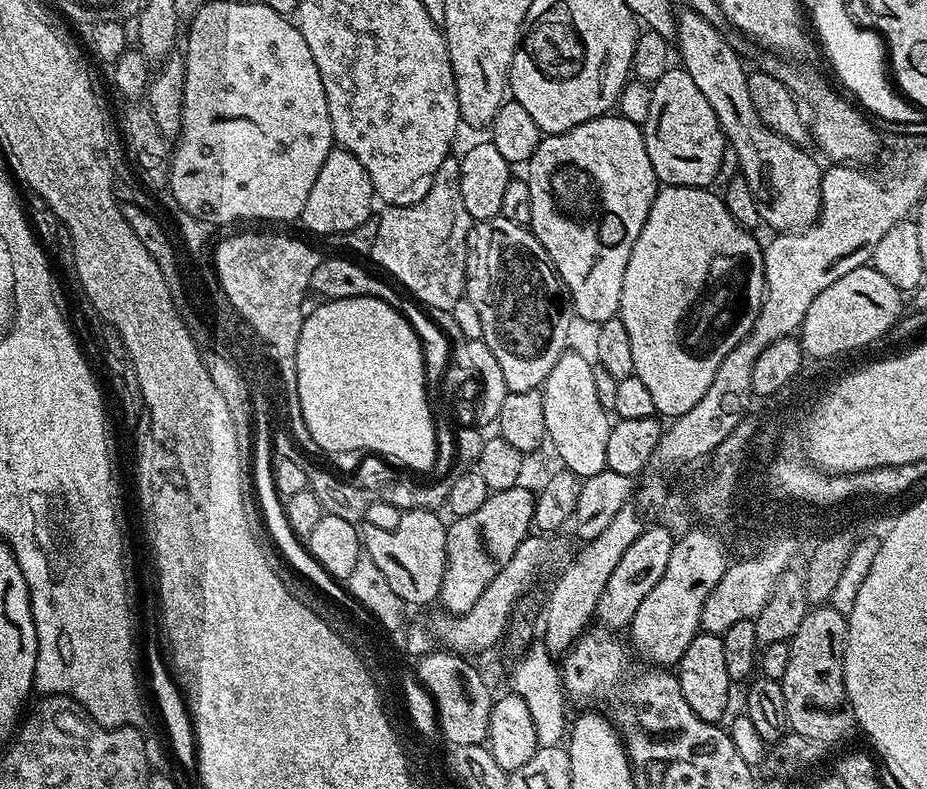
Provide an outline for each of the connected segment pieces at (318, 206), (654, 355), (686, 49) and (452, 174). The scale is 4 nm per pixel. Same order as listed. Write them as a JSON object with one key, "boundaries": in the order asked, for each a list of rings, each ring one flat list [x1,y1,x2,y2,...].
{"boundaries":[[[333,147,332,153,322,162,322,170,318,170,318,178,314,178,314,187,306,198,306,206,302,210,299,223,305,224,312,232,320,236,339,238,344,233,362,226,372,215,374,193,370,174,366,174,366,166,354,158,346,149]],[[664,186,657,191,646,226,630,250,626,274,622,274,618,315,630,334,635,376,649,388,661,417,675,418,695,406,710,390,722,358,750,334,764,301,764,249,752,236,749,229,734,222,723,199,708,188]],[[676,12,674,44,680,47,680,60,684,71,694,78,698,90,706,102,710,102,714,114,724,131,724,139,736,151,740,163,739,175,750,186,758,202,761,221,776,228,777,233,798,232,809,228,820,217,820,177,822,168,801,145,774,134,754,114,754,102,750,102,748,72,738,53,726,37,720,36,717,25,702,18,696,12]],[[449,154,442,162,442,166,438,166,438,170,434,174,434,178,430,182,430,190,426,190,426,198,422,198,422,202,414,202,410,206,384,206,381,207,381,212,378,212,378,238,374,238,370,249,370,257,376,264,381,264,386,271,389,272,391,279,405,292,413,292,415,299,419,301,425,309,433,310,437,308,438,311,444,314,451,313,452,307,457,304,459,300,465,299,466,289,468,286,468,279,466,278,466,266,468,265,468,236,472,232,472,225,474,223,472,216,466,210,466,202,462,202,462,178,460,177,460,162,455,155]]]}

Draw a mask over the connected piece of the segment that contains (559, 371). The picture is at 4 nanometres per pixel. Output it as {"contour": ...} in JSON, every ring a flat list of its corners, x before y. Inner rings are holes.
{"contour":[[565,351,558,358,554,370,550,370,542,385,546,430,550,444,556,447,556,452,564,463,561,465,575,476,587,478,607,469,606,442,610,438,613,421,609,409,598,402,593,361,572,351]]}

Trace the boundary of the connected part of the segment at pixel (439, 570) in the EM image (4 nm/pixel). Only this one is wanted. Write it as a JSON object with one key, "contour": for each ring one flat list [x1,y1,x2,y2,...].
{"contour":[[412,508,409,512,400,512,397,522,393,528,379,528,376,524,365,523,362,528,362,548,370,558,374,560,379,570,382,570,383,577,390,582,394,590,406,605,428,604,437,599,440,595,442,578,446,570,446,534,448,529,445,521,440,521,435,511,427,508]]}

